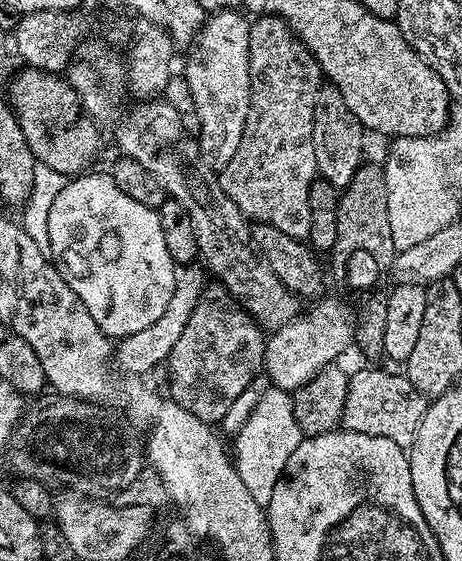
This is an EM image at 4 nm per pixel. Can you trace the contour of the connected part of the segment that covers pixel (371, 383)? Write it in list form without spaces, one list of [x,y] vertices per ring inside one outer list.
[[[357,370],[349,374],[347,400],[343,404],[340,425],[351,432],[363,432],[367,436],[383,436],[383,440],[391,440],[403,448],[412,446],[419,432],[419,424],[423,424],[423,416],[427,412],[430,399],[425,397],[404,373],[392,374],[389,370]]]

